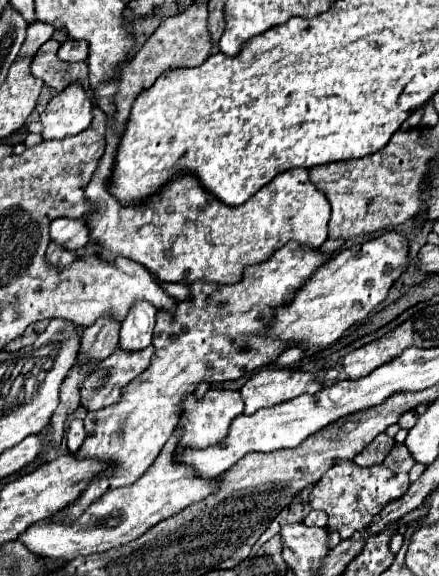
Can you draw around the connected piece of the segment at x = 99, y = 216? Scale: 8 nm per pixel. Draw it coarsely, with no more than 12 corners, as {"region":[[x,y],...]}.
{"region":[[123,127],[85,189],[99,255],[167,283],[239,283],[295,239],[327,239],[309,169],[239,207],[187,171],[139,205],[107,183]]}

